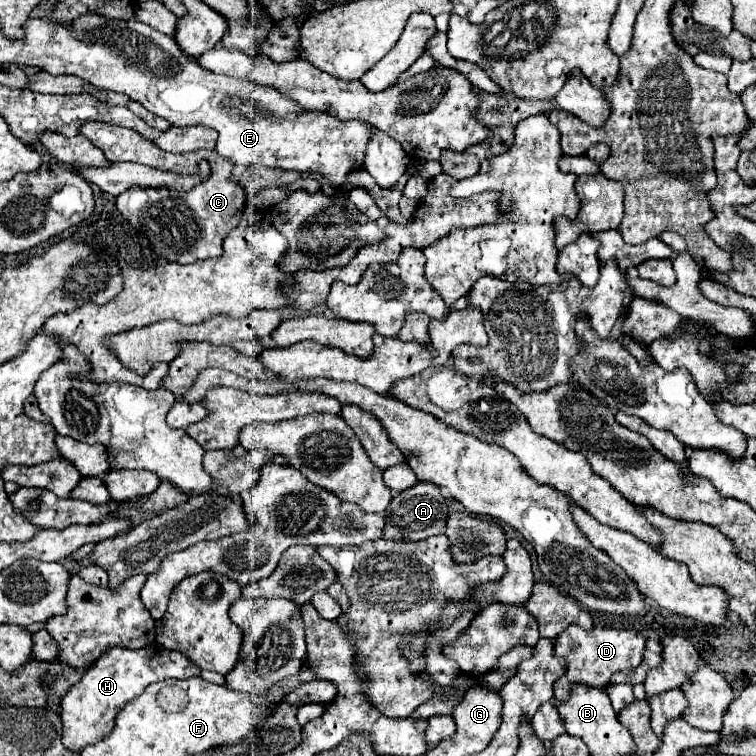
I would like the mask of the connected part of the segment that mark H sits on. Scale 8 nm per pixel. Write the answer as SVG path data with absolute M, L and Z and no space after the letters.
M113 647L113 649L105 651L89 667L89 671L83 675L83 679L77 685L73 685L69 689L69 693L65 695L65 699L61 701L61 717L63 717L63 739L61 741L63 741L63 745L71 751L81 751L85 745L105 737L105 733L109 733L113 729L115 713L119 713L119 709L125 707L127 701L141 695L147 685L151 685L155 681L169 679L169 677L181 679L181 677L195 677L195 675L199 675L197 665L193 665L185 655L181 655L177 651L167 651L167 649L157 651L155 647L143 647L143 649L135 649L135 651L133 649L123 649L123 647Z

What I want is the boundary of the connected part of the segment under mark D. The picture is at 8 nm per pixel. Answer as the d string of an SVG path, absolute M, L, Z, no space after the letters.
M571 625L561 633L553 643L553 653L559 657L567 671L561 679L555 681L555 699L565 701L573 685L587 685L605 689L611 683L611 675L617 671L629 671L641 665L643 661L645 639L635 631L615 631L615 629L601 629L595 627L593 633L581 629L579 625Z

